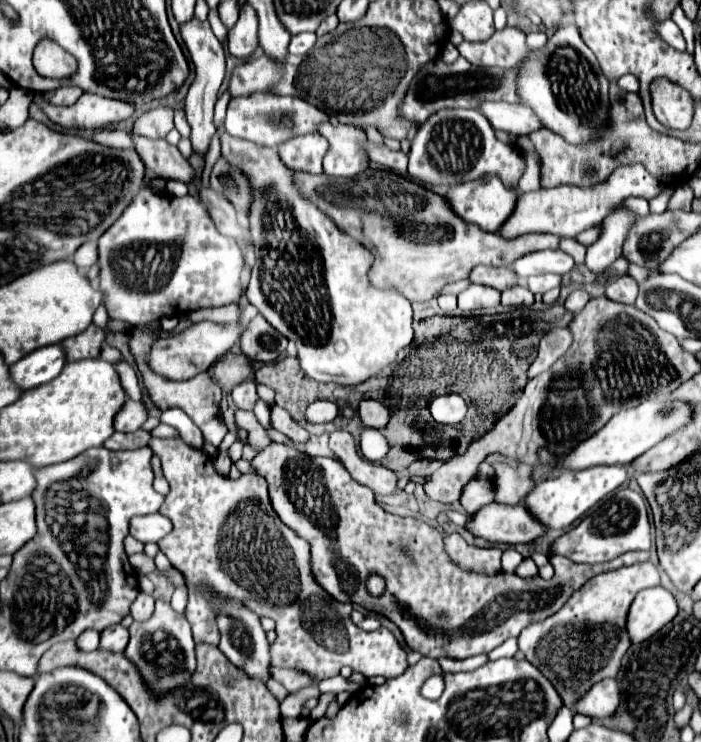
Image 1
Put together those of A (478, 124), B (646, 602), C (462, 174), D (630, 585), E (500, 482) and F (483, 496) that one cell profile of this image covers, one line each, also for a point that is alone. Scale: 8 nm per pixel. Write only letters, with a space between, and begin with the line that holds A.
A C
B
D
E
F

